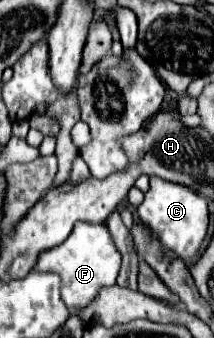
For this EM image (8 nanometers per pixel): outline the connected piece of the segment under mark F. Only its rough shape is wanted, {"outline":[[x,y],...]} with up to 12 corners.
{"outline":[[76,223],[34,271],[60,275],[70,311],[114,285],[120,253],[104,223]]}

